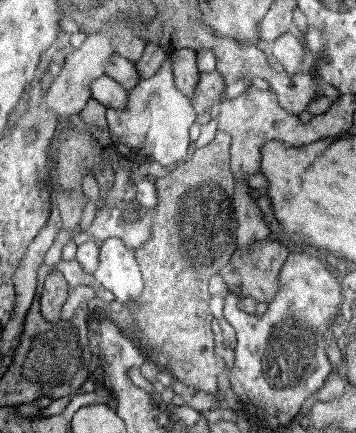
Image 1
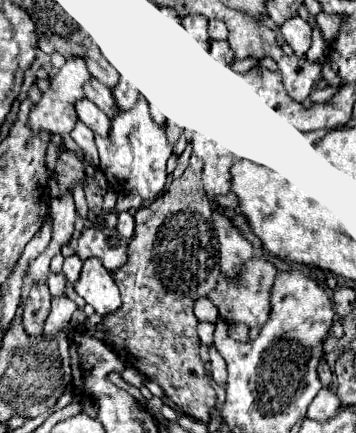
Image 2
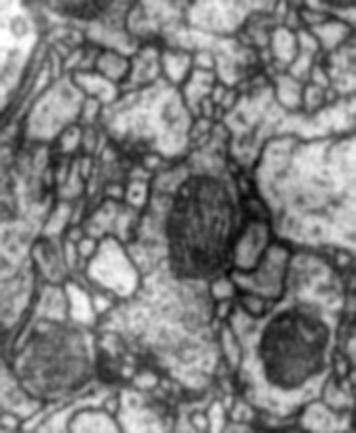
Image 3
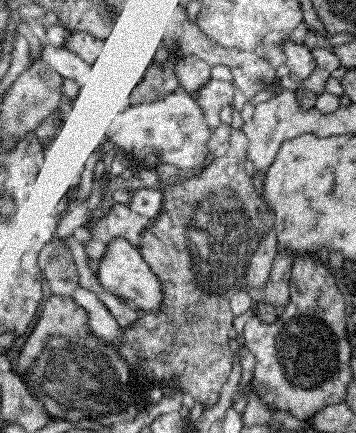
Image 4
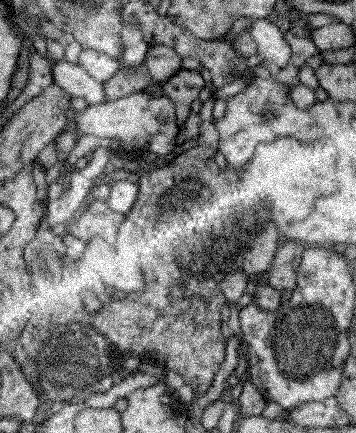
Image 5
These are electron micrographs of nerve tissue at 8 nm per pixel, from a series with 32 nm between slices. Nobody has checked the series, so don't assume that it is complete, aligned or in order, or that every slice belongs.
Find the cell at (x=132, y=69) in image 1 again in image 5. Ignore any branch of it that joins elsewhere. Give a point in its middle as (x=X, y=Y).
(x=93, y=62)

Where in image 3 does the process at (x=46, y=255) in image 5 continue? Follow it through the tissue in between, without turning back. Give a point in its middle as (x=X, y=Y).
(x=48, y=254)

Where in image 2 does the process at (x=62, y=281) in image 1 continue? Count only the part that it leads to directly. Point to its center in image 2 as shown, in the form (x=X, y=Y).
(x=36, y=310)

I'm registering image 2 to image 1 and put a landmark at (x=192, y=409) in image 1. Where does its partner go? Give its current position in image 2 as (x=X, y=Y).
(x=180, y=428)

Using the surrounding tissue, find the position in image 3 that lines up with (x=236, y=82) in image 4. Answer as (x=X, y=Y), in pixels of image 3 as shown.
(x=216, y=69)

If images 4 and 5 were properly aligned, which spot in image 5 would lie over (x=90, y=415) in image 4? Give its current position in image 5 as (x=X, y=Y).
(x=74, y=389)

